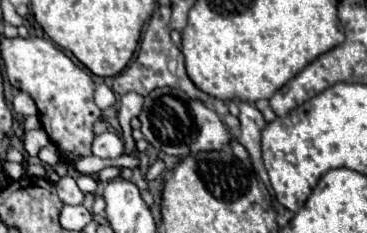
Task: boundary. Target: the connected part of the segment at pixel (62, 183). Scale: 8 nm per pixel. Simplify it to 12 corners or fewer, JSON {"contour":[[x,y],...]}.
{"contour":[[71,176],[57,184],[63,204],[81,204],[83,192]]}

